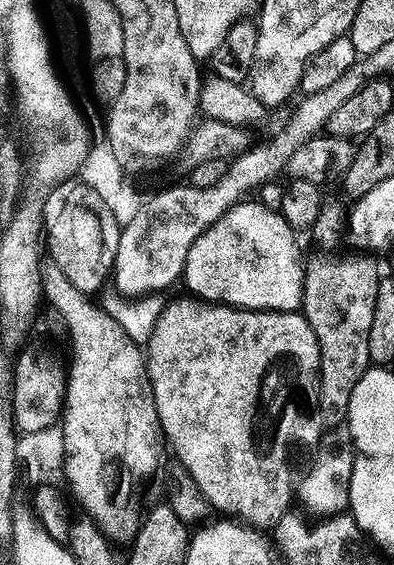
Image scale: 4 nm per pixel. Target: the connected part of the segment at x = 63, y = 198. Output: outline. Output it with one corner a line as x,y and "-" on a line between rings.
82,183
59,185
43,203
41,229
47,232
46,252
61,267
69,283
82,293
98,294
110,278
105,269
113,269
117,258
120,225
97,192

